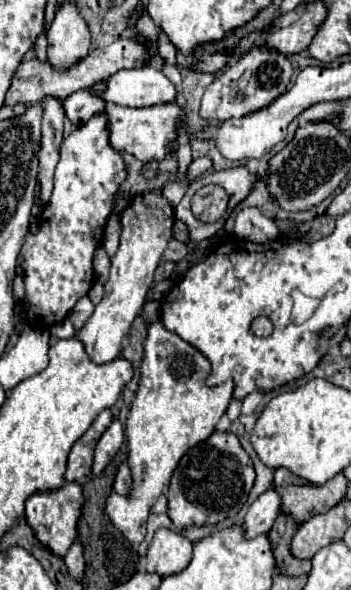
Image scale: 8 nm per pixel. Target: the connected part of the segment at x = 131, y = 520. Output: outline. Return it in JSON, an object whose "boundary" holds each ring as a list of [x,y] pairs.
{"boundary":[[[154,321],[148,327],[144,355],[140,361],[140,383],[126,419],[132,487],[128,495],[112,491],[106,499],[106,513],[110,521],[132,545],[142,543],[146,537],[146,519],[156,499],[170,485],[172,473],[182,455],[214,433],[218,419],[232,401],[230,381],[210,389],[206,387],[208,373],[210,363],[202,357],[202,353],[198,353],[198,349],[182,341],[176,333],[164,329],[160,321]]]}

